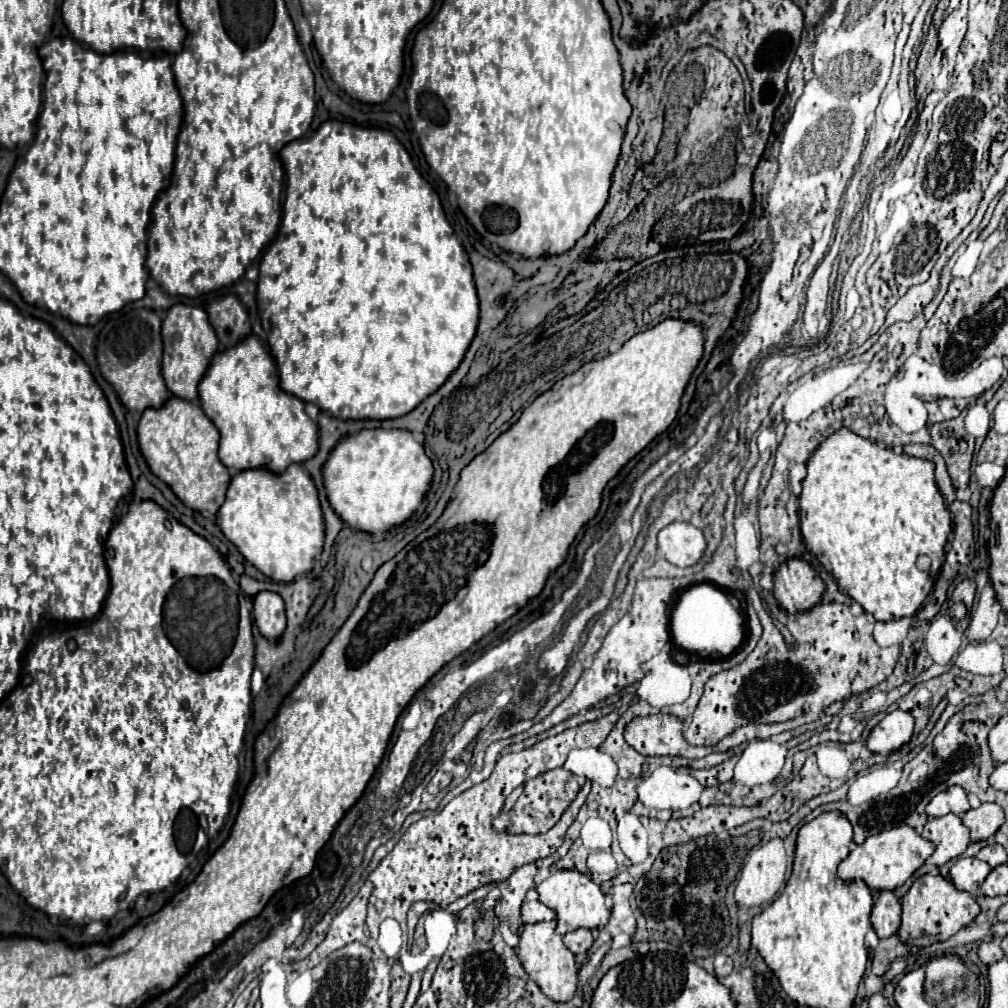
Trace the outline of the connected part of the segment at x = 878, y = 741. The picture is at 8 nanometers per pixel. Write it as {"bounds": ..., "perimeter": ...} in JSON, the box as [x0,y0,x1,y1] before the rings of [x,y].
{"bounds":[867,710,913,754],"perimeter":[[[903,710],[887,714],[867,736],[867,748],[873,754],[891,754],[907,744],[913,736],[913,716]]]}

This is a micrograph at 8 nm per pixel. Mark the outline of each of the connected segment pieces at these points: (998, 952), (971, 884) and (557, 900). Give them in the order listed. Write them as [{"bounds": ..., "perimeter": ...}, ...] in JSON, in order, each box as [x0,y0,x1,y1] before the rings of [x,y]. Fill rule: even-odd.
[{"bounds":[979,940,1003,966],"perimeter":[[[995,940],[981,942],[981,946],[979,946],[979,958],[981,958],[983,964],[989,966],[989,964],[993,964],[993,962],[1003,958],[1003,950],[999,948],[999,944]]]},{"bounds":[949,858,991,894],"perimeter":[[[957,858],[955,864],[949,870],[949,876],[955,884],[955,888],[965,890],[975,894],[979,890],[979,886],[983,884],[983,880],[987,878],[987,872],[991,872],[991,866],[979,858]]]},{"bounds":[537,870,609,936],"perimeter":[[[557,870],[547,880],[537,884],[539,902],[543,902],[547,908],[555,912],[557,920],[557,932],[563,936],[577,928],[603,928],[609,920],[609,908],[605,906],[605,894],[601,888],[585,874],[577,870]]]}]

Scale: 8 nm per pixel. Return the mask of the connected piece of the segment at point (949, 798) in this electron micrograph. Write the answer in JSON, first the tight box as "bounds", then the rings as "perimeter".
{"bounds":[927,786,971,818],"perimeter":[[[951,786],[945,792],[939,792],[935,798],[931,798],[931,802],[927,804],[927,816],[935,818],[935,816],[945,816],[947,812],[955,812],[957,816],[961,816],[969,808],[971,806],[965,790],[961,786]]]}

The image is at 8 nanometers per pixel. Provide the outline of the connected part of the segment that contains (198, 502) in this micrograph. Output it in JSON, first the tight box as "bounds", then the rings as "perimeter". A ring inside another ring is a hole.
{"bounds":[137,394,231,514],"perimeter":[[[171,394],[161,408],[145,408],[137,424],[137,440],[149,470],[159,480],[169,484],[179,500],[193,510],[217,514],[225,500],[231,474],[217,456],[219,430],[197,402]]]}

